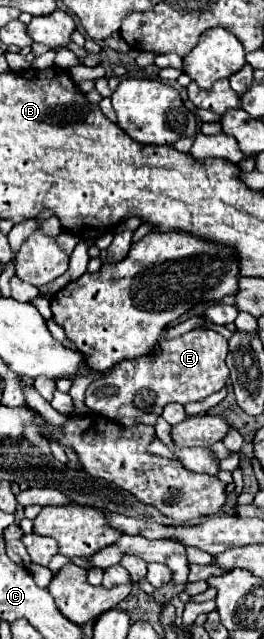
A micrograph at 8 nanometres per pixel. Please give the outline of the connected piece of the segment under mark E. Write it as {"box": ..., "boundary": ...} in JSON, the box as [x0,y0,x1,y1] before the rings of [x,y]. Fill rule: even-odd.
{"box":[86,328,228,420],"boundary":[[[196,328],[188,334],[182,334],[174,340],[160,340],[160,352],[156,356],[142,356],[136,360],[122,360],[120,364],[116,364],[110,372],[110,380],[106,382],[94,382],[88,386],[86,390],[86,406],[96,412],[102,414],[104,418],[116,420],[116,418],[138,418],[144,416],[148,412],[156,412],[160,414],[164,410],[166,404],[170,402],[178,402],[178,404],[188,404],[188,402],[198,402],[208,398],[210,394],[218,392],[224,388],[226,380],[228,380],[228,368],[226,368],[226,354],[228,354],[228,340],[224,336],[220,336],[214,330],[206,330],[206,328]]]}

